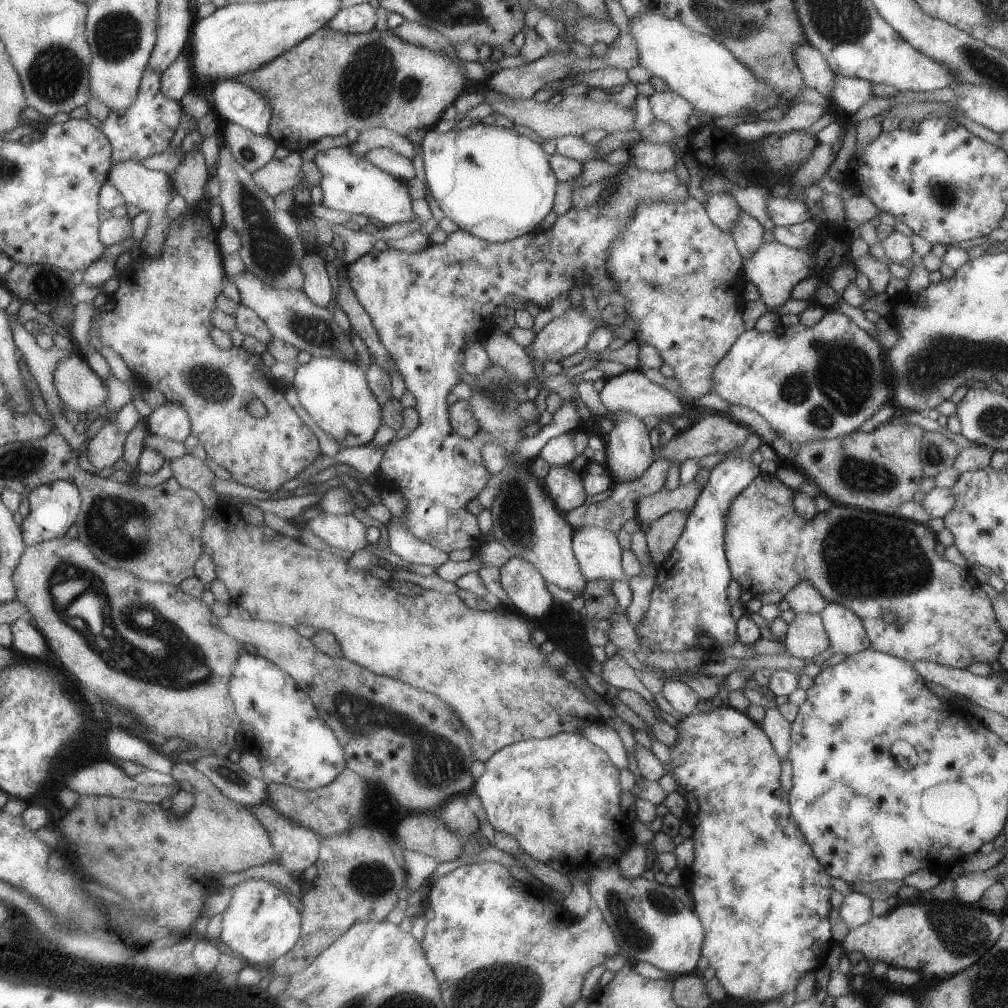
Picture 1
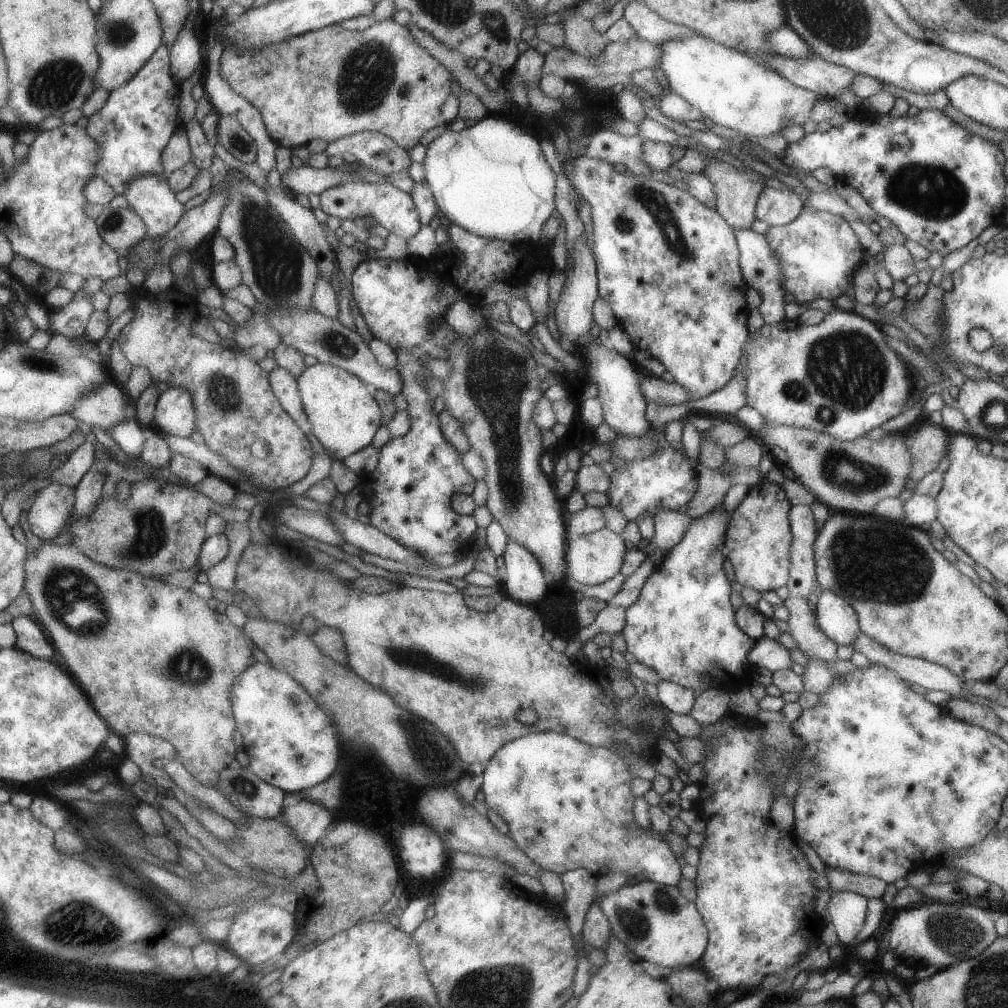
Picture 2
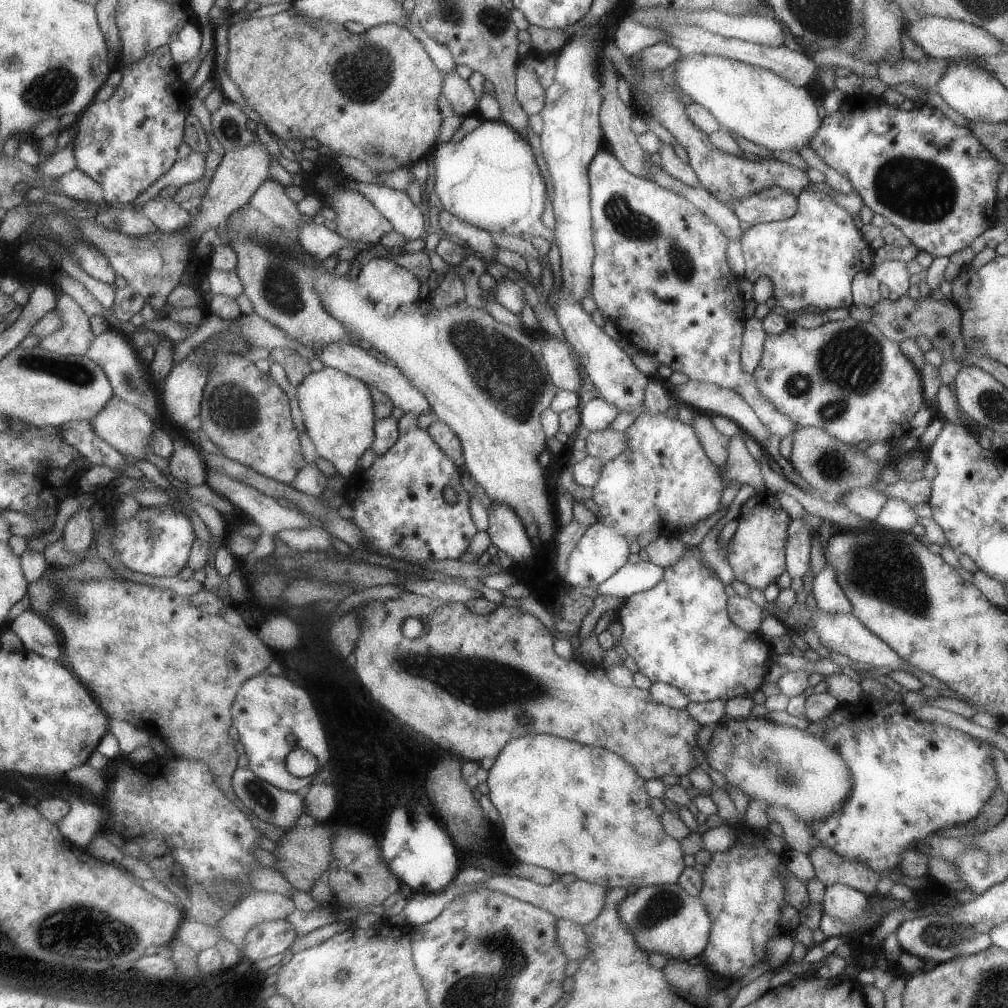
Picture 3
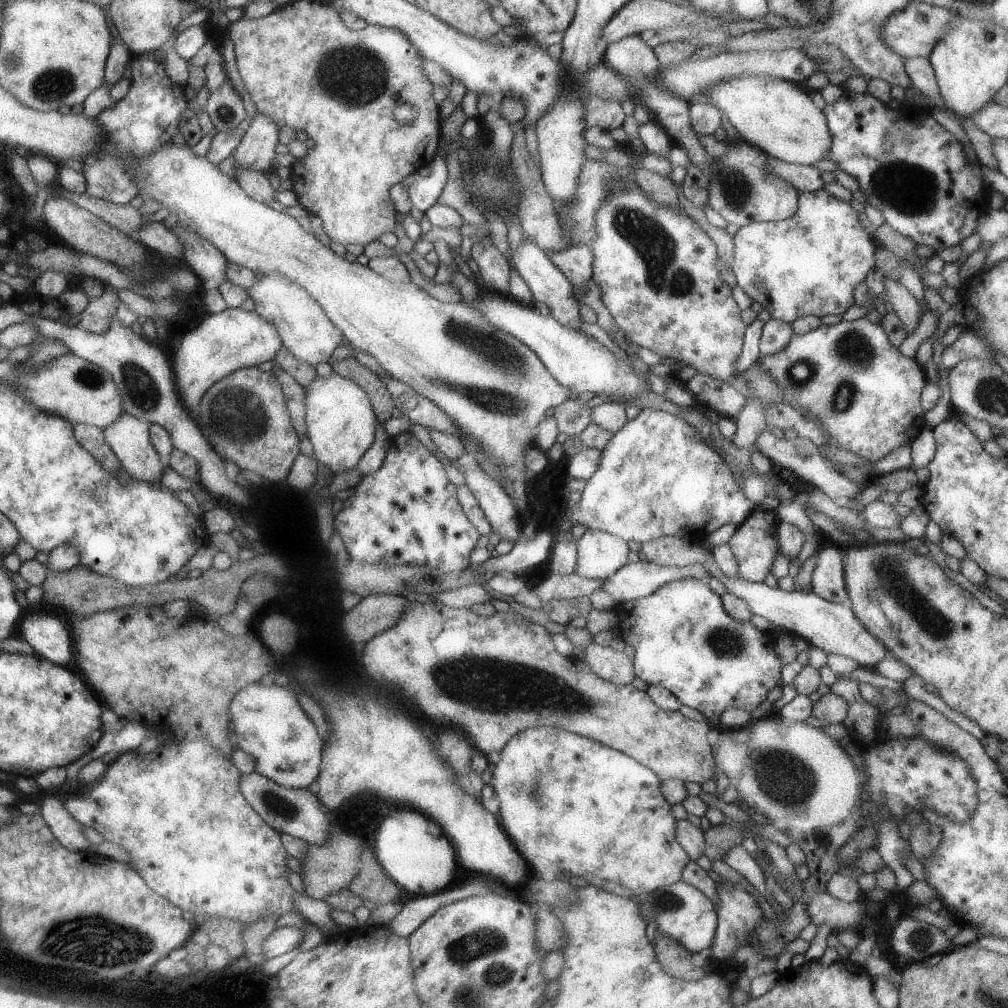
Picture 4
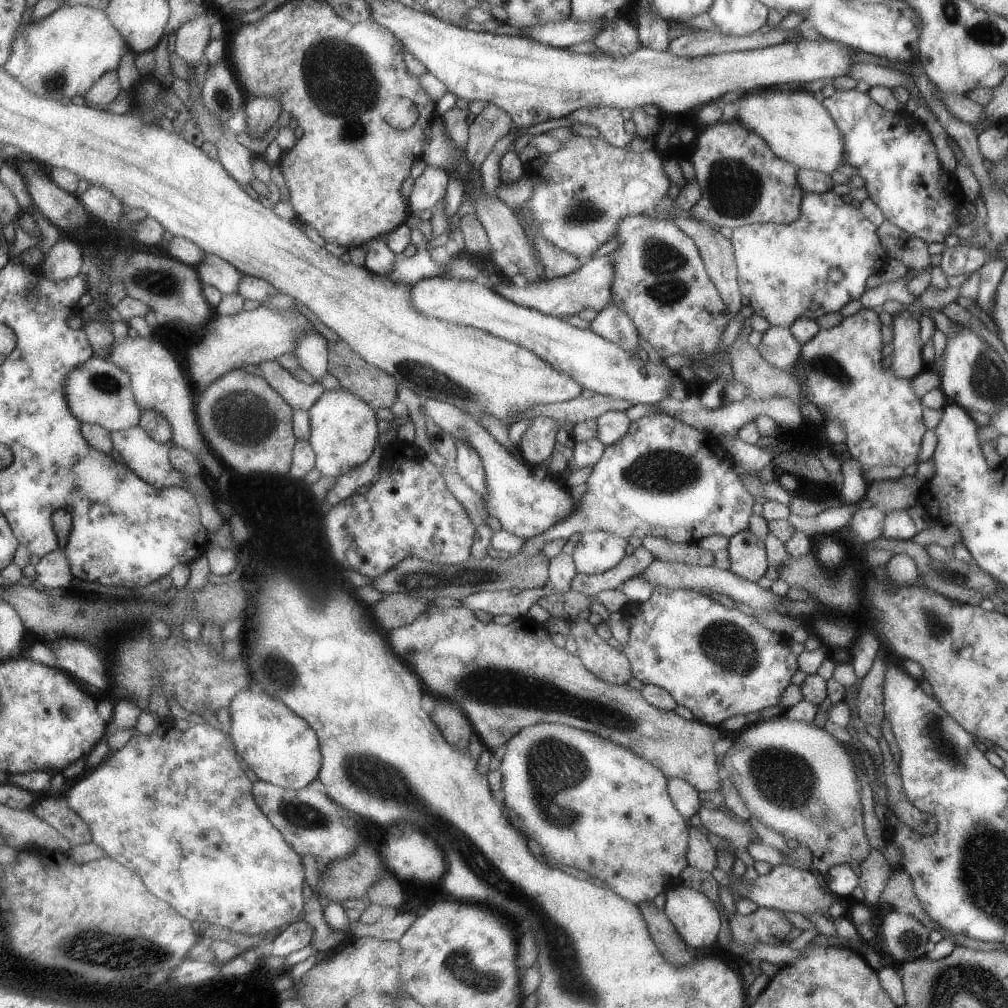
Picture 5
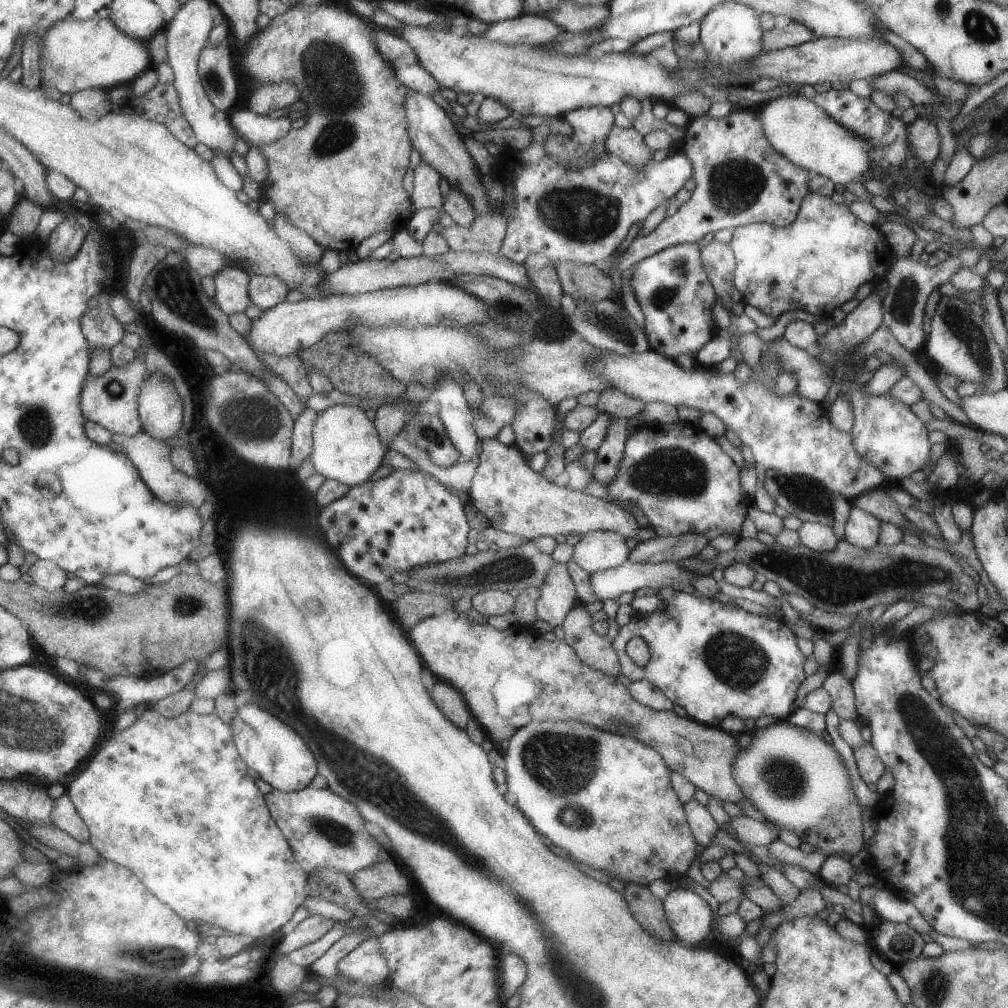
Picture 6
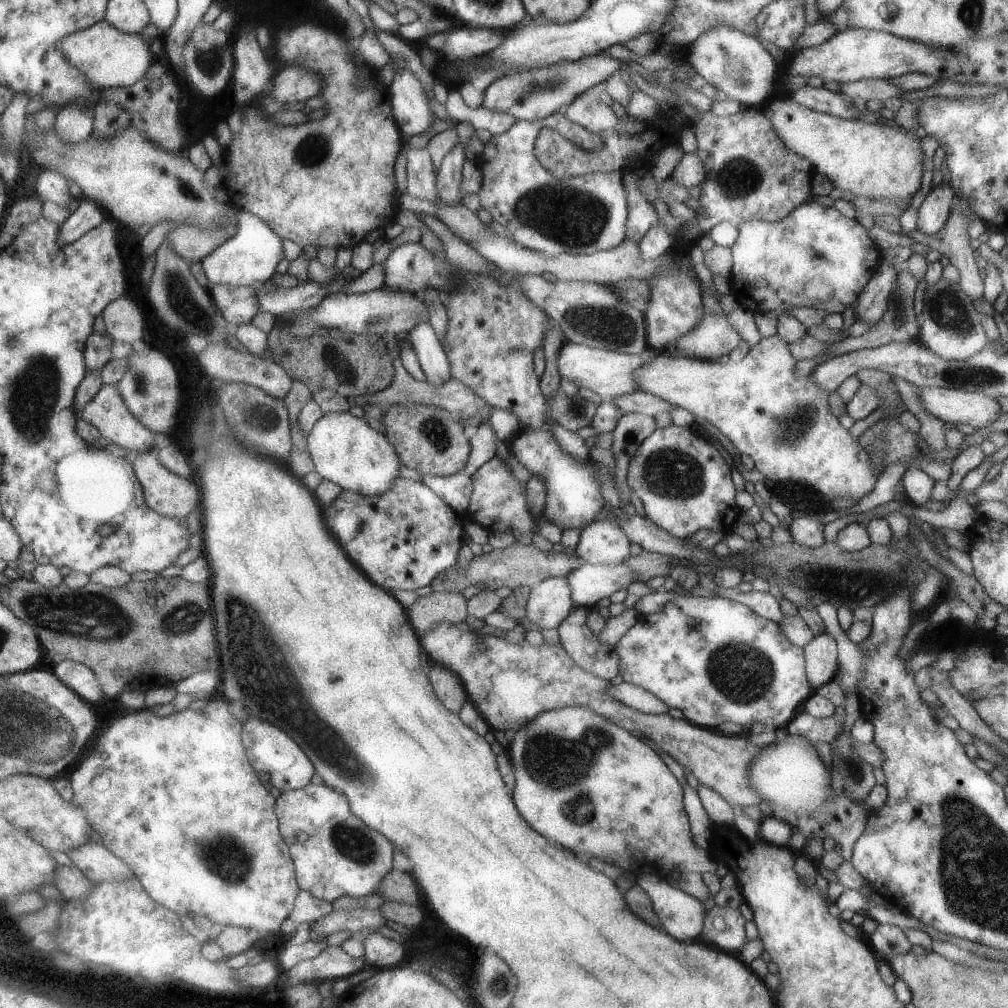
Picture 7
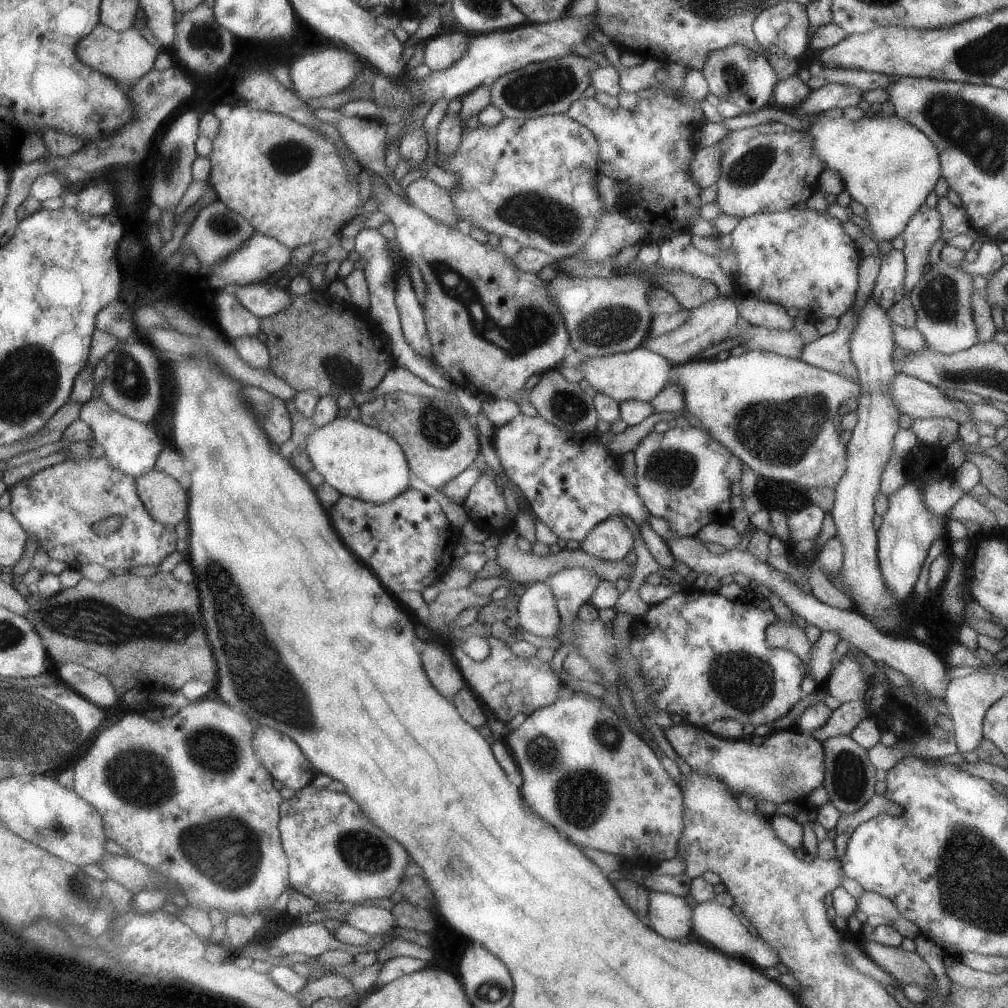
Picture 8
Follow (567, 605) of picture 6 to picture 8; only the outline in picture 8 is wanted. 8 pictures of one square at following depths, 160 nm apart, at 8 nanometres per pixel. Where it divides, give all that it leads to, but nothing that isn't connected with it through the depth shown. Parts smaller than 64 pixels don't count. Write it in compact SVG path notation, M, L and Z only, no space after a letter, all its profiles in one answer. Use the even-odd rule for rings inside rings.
M546 581L526 586L517 608L522 629L536 636L556 636L561 626L561 616L554 593Z

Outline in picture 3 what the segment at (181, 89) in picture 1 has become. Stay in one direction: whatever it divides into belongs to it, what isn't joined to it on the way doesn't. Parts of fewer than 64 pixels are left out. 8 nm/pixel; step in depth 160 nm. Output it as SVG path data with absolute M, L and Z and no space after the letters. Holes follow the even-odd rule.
M186 22L170 41L171 53L176 66L190 62L198 56L202 42L201 28L197 22Z

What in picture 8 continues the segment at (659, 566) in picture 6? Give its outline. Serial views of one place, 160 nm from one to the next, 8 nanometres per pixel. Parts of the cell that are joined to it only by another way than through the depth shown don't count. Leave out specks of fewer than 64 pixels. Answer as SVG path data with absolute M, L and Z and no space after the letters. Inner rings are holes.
M584 567L564 569L544 580L554 593L564 627L579 616L583 604L591 602L601 580L596 572Z

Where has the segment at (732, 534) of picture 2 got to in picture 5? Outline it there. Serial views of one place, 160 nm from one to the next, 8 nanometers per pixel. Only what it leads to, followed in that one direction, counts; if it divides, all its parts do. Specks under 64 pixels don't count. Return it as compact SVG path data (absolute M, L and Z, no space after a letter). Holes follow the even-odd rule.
M750 529L742 530L729 538L730 570L747 581L757 582L767 571L765 541Z

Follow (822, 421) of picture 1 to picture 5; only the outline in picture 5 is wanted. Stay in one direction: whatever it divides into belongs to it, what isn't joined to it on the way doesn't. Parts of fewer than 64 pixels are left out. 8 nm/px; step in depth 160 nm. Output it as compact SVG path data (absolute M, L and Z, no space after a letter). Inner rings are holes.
M862 308L856 314L844 318L838 326L829 329L820 329L819 333L816 334L812 340L809 340L800 347L800 356L795 364L795 379L801 388L801 392L805 395L805 398L812 404L815 404L823 412L825 420L838 421L843 426L846 446L849 448L853 458L862 464L862 466L887 467L888 465L894 465L904 469L909 464L917 462L921 442L924 433L927 431L926 426L924 425L924 418L922 417L924 406L919 396L914 392L912 379L897 377L890 368L890 365L884 366L882 363L885 358L883 355L883 346L885 344L882 341L882 332L880 331L882 324L880 319L878 319L878 311L879 310Z

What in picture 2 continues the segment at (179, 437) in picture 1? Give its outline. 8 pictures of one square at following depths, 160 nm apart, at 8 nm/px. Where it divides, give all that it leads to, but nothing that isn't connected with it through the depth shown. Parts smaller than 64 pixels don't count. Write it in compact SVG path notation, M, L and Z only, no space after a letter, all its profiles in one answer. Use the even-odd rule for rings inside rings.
M169 387L158 397L154 422L166 434L190 437L196 428L192 395L182 387Z

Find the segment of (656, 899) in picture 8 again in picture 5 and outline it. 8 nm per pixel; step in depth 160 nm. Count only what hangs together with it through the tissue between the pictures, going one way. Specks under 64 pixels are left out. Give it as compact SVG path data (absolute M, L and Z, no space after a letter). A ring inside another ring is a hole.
M682 885L665 892L666 916L694 949L710 948L717 941L722 920L717 906L703 893Z

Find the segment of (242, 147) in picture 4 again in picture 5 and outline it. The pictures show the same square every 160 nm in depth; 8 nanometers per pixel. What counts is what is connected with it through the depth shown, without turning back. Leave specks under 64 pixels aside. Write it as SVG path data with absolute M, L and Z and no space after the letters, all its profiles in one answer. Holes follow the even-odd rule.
M251 97L244 110L247 116L248 136L262 138L278 122L282 114L281 102L272 97Z

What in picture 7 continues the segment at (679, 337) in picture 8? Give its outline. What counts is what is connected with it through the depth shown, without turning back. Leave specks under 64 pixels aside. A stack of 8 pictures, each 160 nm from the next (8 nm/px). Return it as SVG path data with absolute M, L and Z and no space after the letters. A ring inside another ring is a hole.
M706 313L705 317L690 332L687 332L679 342L674 345L677 350L686 357L696 357L704 360L718 361L723 354L730 354L734 348L742 342L742 337L729 323L726 314L711 315Z

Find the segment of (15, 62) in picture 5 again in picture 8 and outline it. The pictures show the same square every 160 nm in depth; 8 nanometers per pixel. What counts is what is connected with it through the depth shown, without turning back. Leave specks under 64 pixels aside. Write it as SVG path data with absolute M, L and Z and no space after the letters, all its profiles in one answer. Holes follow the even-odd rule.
M101 22L75 46L76 54L84 64L125 86L142 78L153 69L160 50L159 46L152 44L135 26L124 32L118 32Z

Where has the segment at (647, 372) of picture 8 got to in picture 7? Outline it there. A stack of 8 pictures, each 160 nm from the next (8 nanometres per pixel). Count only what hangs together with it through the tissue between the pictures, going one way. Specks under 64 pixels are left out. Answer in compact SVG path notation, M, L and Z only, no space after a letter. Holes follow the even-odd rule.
M566 341L560 348L558 373L560 377L570 380L579 388L588 388L598 393L603 400L611 401L618 396L638 390L638 380L634 380L633 373L645 363L653 361L657 354L648 348L638 355L626 355Z

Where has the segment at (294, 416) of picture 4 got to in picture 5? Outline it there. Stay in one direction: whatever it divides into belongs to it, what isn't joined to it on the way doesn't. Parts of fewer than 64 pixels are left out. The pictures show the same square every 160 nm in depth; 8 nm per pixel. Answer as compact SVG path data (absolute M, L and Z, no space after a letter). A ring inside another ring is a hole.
M277 360L264 361L258 365L257 374L264 377L270 386L282 395L282 398L293 408L308 411L315 400L326 391L322 383L314 381L307 385L286 370Z

